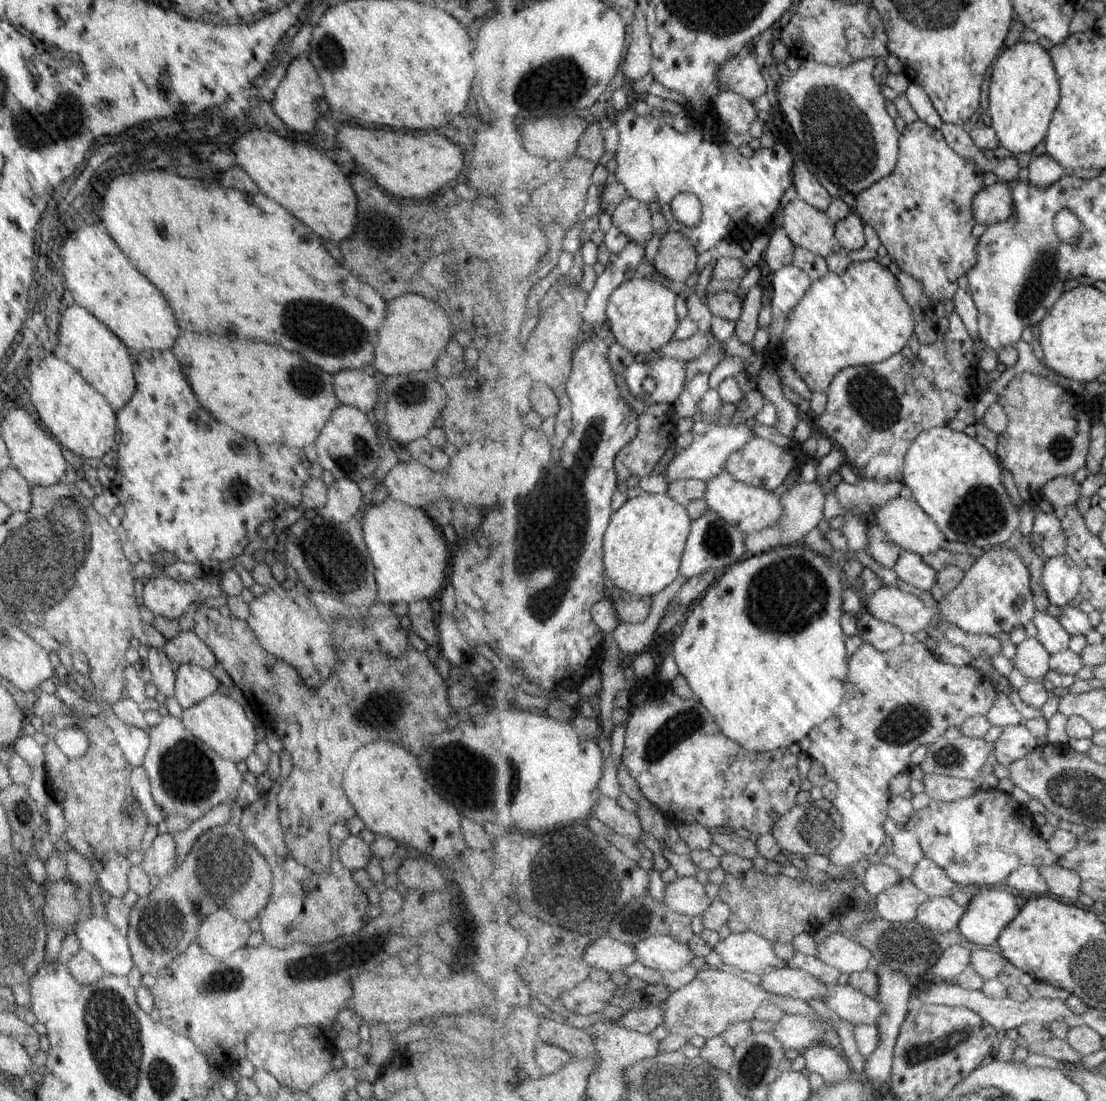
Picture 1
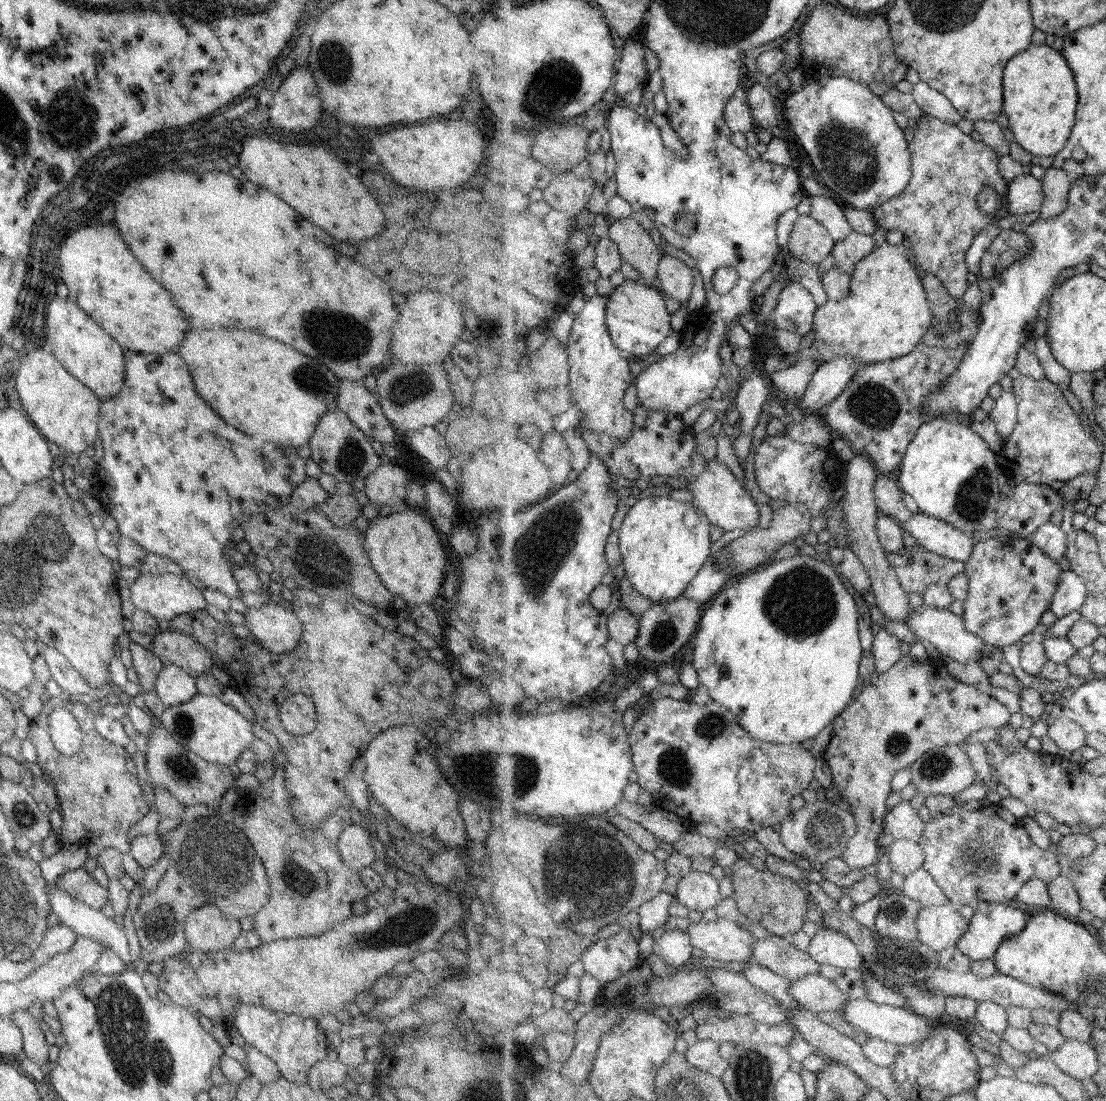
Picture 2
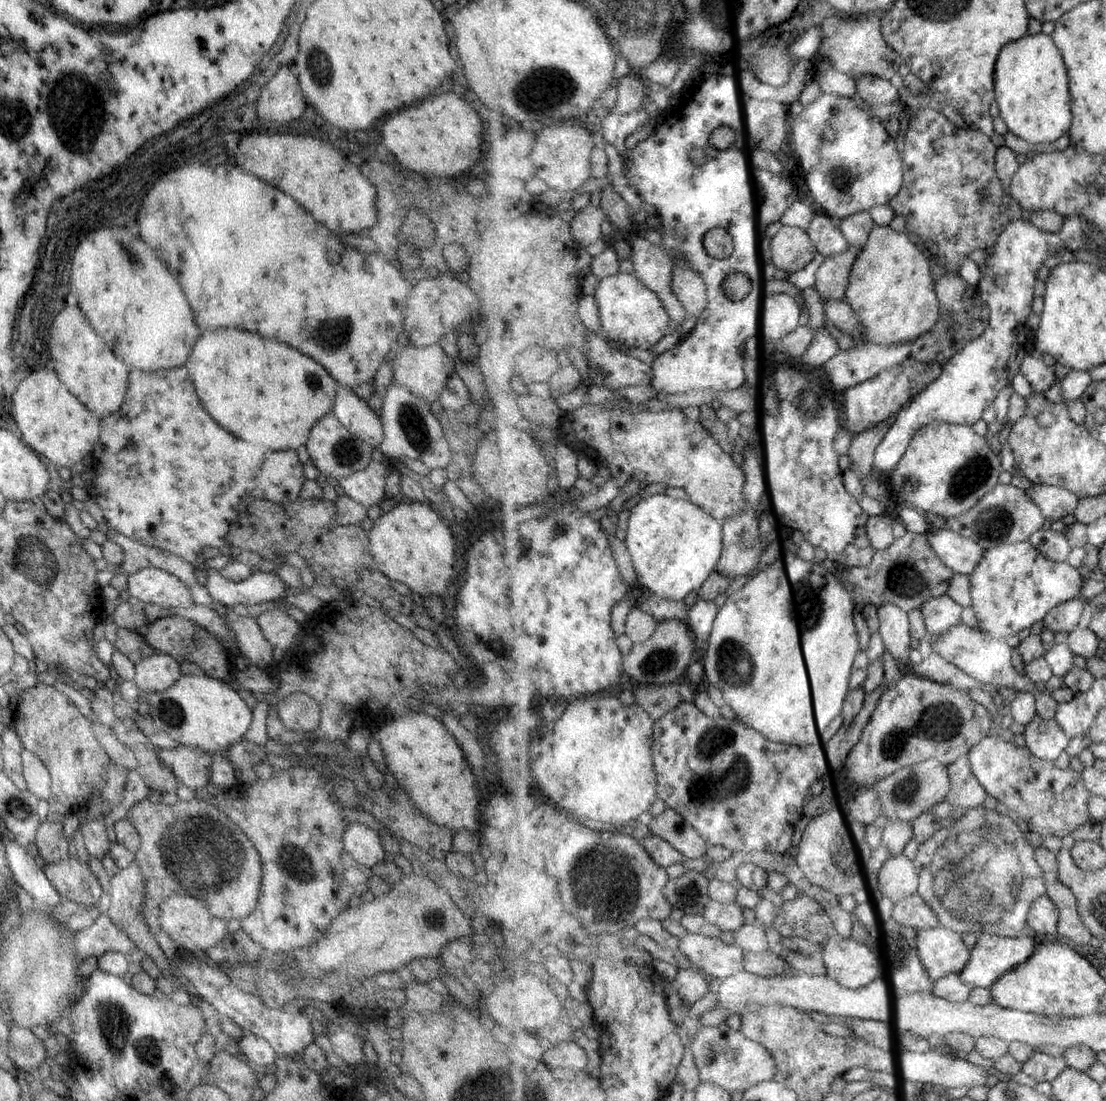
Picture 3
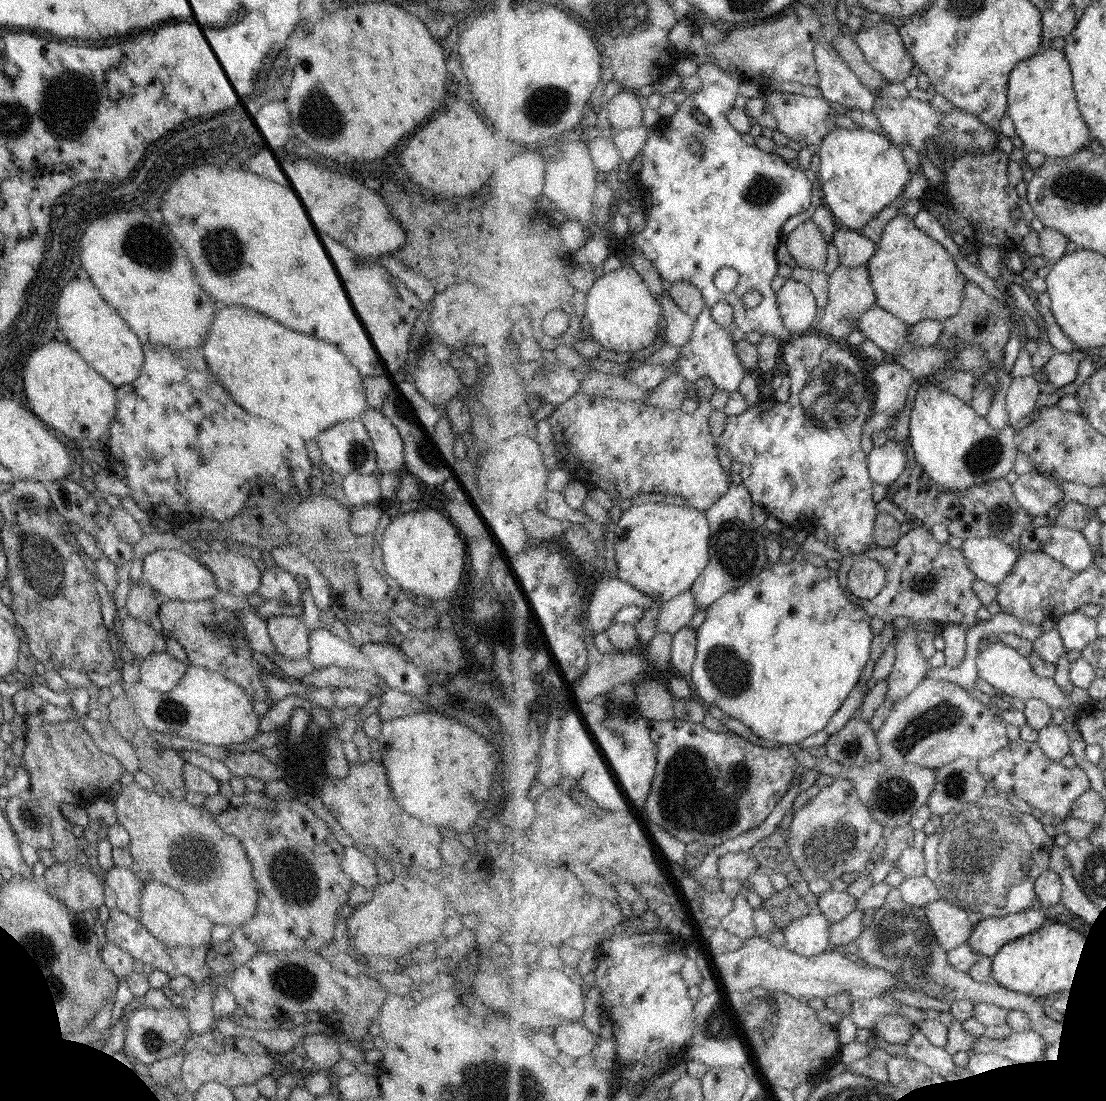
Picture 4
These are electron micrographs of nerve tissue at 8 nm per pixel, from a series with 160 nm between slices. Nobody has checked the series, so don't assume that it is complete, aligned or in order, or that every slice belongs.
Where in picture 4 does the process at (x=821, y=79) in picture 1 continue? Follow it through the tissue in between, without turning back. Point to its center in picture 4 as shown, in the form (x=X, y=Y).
(x=861, y=172)

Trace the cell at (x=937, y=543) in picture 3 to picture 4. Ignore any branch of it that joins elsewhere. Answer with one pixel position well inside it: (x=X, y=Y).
(x=992, y=560)

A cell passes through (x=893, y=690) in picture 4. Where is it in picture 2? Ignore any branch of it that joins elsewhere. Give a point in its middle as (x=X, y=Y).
(x=861, y=515)

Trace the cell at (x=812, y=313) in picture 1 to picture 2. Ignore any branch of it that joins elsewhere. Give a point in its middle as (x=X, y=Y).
(x=887, y=315)

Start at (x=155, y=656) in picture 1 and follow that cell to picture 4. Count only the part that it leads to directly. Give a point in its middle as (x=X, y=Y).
(x=141, y=639)

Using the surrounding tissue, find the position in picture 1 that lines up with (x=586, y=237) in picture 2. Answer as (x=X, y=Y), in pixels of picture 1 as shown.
(x=591, y=230)

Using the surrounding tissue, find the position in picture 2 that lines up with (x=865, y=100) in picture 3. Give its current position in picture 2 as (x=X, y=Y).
(x=879, y=101)

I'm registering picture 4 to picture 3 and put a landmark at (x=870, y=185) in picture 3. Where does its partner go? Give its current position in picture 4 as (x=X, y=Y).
(x=882, y=185)

